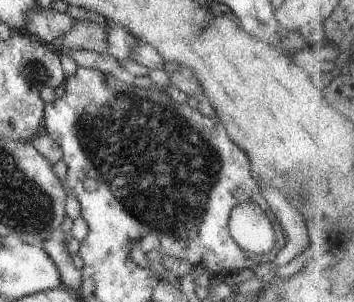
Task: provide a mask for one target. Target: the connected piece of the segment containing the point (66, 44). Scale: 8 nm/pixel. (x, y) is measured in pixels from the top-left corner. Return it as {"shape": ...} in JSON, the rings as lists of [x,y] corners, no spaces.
{"shape":[[[75,19],[71,28],[60,37],[60,48],[79,49],[96,53],[106,52],[106,29],[89,20]]]}

